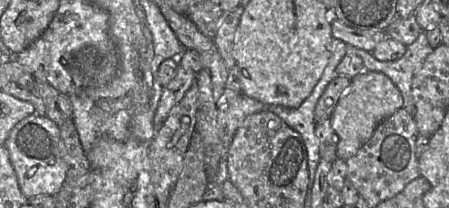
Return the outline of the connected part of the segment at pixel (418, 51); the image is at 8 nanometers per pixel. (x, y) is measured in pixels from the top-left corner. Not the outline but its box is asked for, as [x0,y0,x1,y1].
[346,30,433,118]

